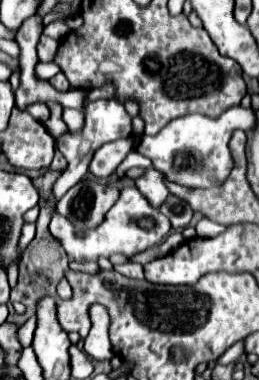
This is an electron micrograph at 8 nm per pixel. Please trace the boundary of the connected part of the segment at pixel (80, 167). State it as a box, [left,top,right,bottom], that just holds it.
[54,99,132,199]

